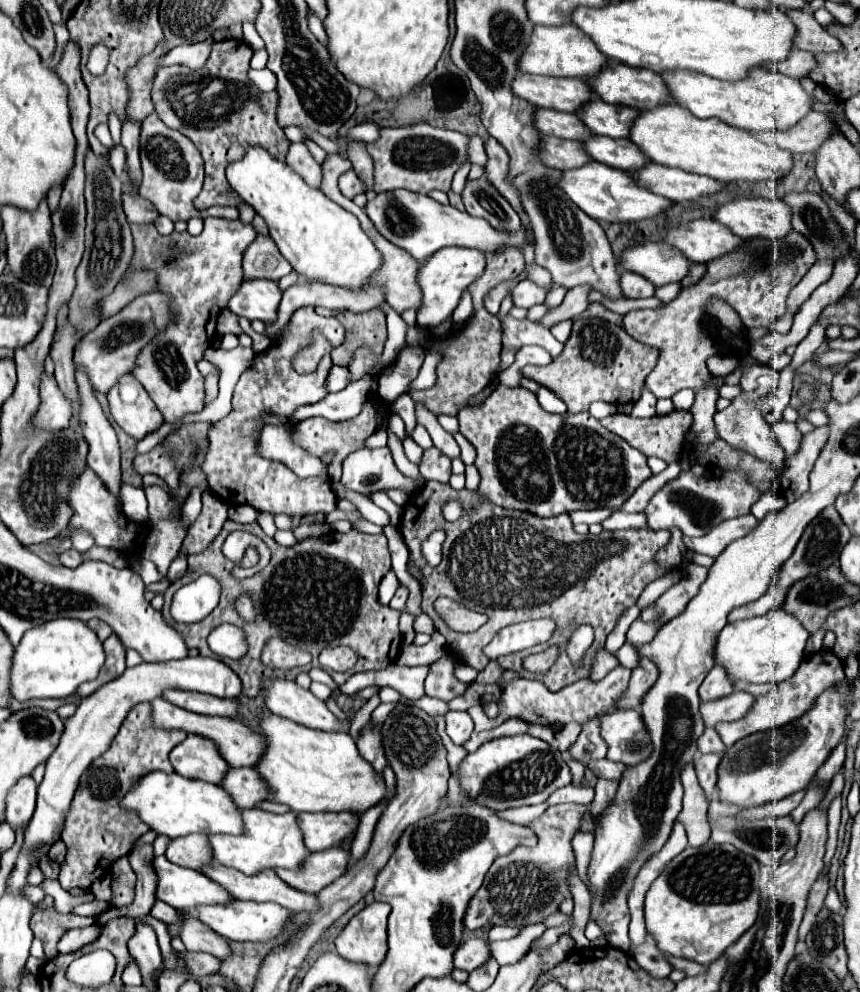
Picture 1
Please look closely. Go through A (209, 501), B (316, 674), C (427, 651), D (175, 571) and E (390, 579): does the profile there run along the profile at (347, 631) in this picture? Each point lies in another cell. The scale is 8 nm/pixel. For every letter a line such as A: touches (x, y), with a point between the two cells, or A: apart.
A: touches (203, 549)
B: touches (334, 678)
C: touches (399, 653)
D: touches (184, 572)
E: touches (377, 589)

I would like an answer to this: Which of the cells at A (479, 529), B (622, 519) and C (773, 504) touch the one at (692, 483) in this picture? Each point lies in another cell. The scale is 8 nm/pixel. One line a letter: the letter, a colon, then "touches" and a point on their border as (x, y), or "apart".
A: touches (659, 529)
B: touches (645, 519)
C: touches (755, 501)

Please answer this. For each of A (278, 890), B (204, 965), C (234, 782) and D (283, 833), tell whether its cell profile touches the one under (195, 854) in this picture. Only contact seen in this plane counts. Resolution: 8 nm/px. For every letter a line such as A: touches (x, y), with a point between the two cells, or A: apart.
A: touches (204, 864)
B: apart
C: apart
D: touches (209, 849)

